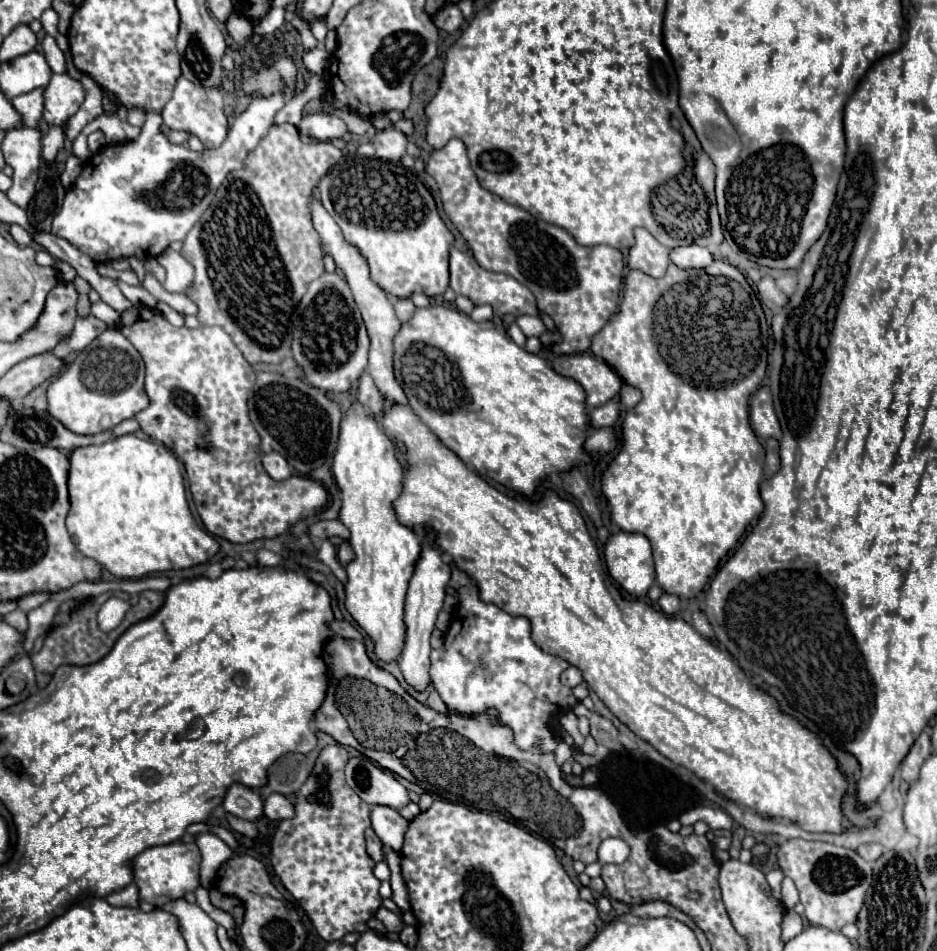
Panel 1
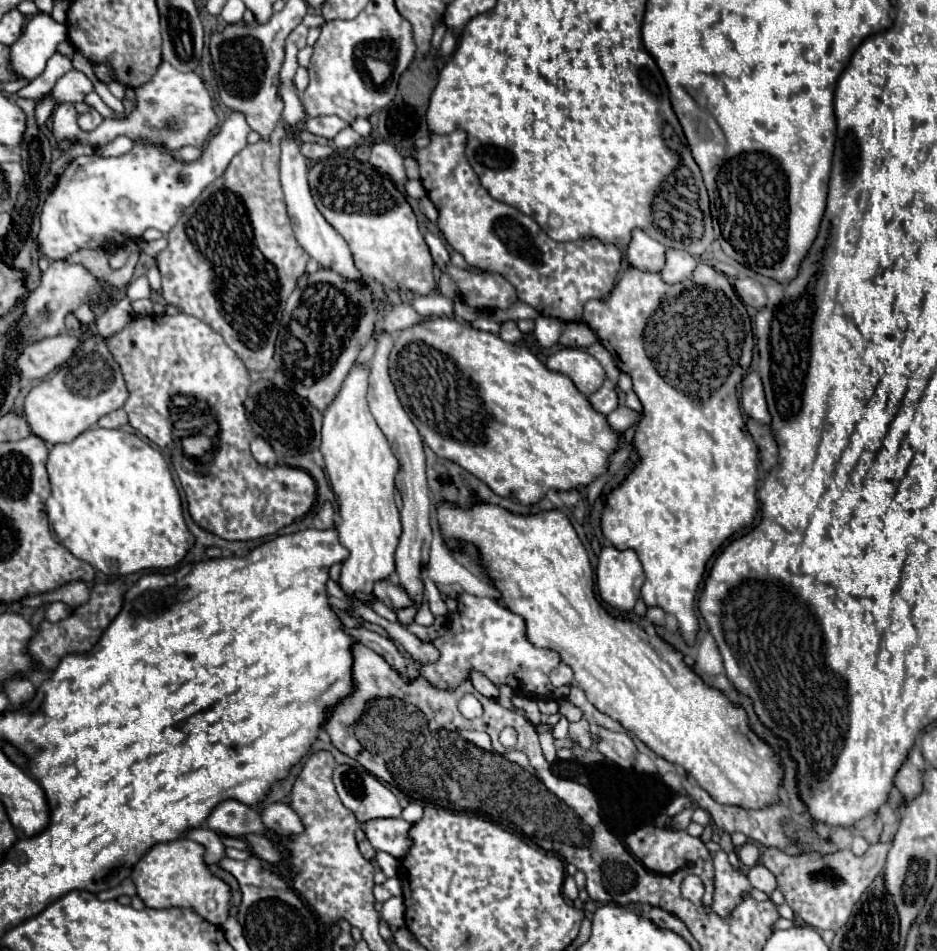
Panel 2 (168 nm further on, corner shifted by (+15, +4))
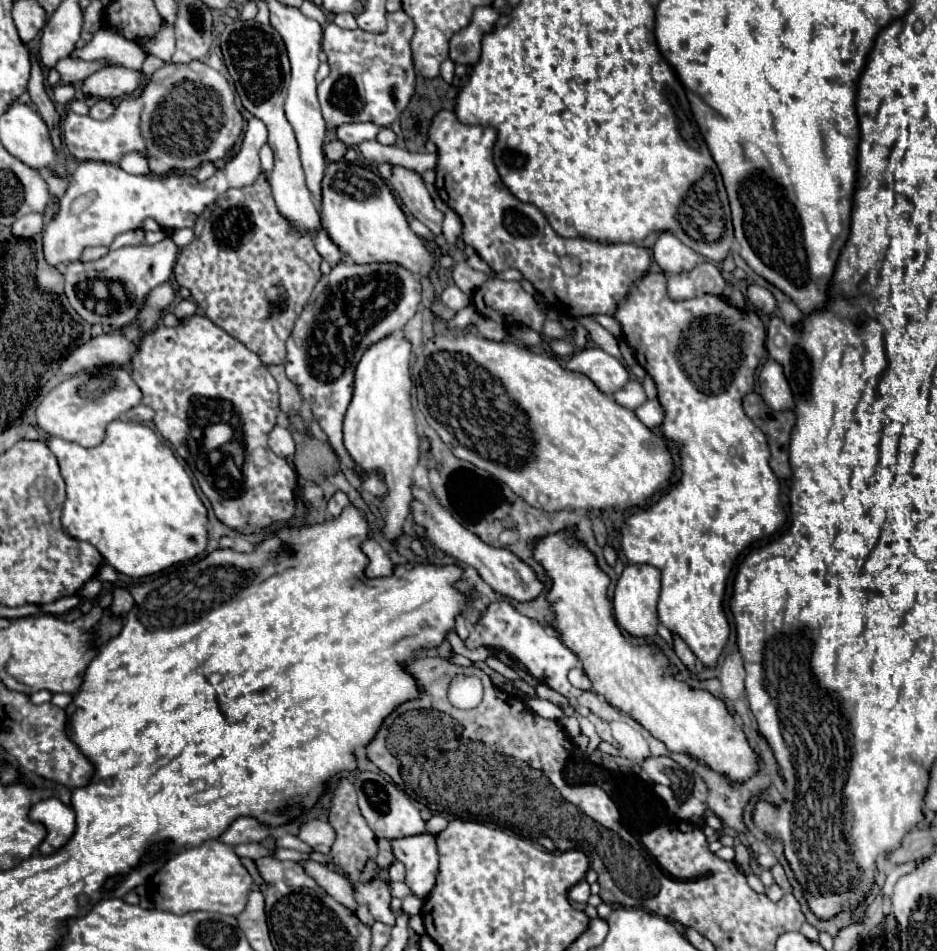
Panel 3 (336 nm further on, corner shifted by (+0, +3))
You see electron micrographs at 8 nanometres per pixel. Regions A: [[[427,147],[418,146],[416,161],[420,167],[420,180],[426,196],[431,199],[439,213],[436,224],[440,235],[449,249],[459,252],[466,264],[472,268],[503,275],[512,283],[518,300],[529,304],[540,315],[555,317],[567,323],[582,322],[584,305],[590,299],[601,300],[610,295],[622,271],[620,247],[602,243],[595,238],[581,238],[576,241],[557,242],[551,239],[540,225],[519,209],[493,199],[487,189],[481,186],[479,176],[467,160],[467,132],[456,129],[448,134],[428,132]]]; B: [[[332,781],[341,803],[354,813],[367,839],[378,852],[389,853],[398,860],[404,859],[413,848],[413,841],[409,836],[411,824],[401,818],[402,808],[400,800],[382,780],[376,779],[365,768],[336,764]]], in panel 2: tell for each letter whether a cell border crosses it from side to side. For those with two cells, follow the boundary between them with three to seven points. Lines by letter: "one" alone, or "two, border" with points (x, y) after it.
A: one
B: two, border (400, 818), (373, 818), (363, 826)

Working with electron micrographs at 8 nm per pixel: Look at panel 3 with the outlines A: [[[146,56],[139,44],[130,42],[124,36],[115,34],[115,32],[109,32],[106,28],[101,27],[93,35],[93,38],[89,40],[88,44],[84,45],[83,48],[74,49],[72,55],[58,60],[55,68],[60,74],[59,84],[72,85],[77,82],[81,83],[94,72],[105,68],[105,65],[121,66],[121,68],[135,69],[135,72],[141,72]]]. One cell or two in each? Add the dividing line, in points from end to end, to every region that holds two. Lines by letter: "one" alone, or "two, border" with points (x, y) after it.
A: two, border (70, 55), (75, 55), (78, 58), (89, 61), (102, 60), (105, 64)

